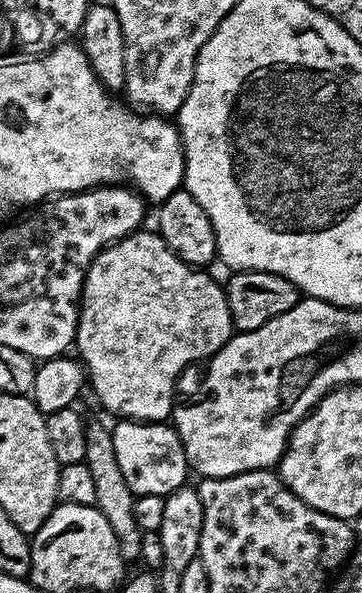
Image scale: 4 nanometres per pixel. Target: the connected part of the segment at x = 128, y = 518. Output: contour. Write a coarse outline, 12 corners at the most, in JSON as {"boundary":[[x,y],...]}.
{"boundary":[[86,423],[83,463],[95,507],[127,562],[141,559],[141,527],[112,431]]}

